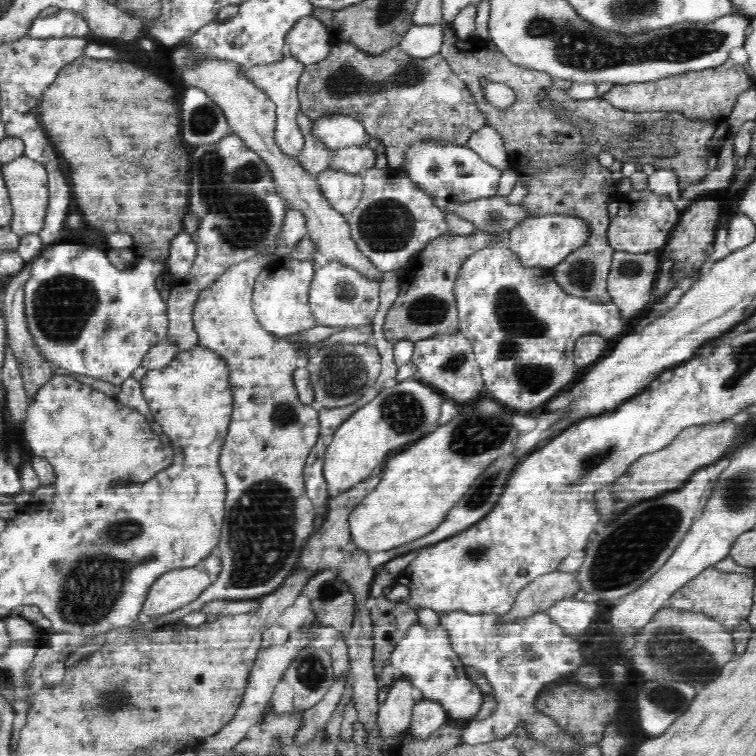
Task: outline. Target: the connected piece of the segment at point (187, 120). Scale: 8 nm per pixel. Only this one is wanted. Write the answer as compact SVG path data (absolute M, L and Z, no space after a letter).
M187 86L180 106L181 135L189 146L214 144L224 136L235 134L228 126L228 119L221 108L201 89L196 86Z

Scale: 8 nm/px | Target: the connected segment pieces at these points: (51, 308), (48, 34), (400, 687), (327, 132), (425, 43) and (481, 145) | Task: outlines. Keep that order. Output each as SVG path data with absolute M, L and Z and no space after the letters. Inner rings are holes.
M59 242L45 247L29 269L24 309L28 330L46 362L71 374L92 376L121 386L141 366L152 346L156 346L166 336L168 306L156 289L156 278L164 274L167 265L139 258L133 268L118 269L111 263L107 253L104 249L72 242Z
M62 10L54 16L38 16L32 20L28 36L34 38L62 38L77 36L84 38L90 34L88 21L78 12Z
M408 676L396 678L390 688L386 688L387 699L379 707L377 715L378 728L384 738L394 737L411 727L412 710L417 703L412 697L414 688Z
M346 114L324 115L311 123L311 132L324 146L334 151L348 146L362 146L370 140L364 123Z
M442 24L412 25L399 47L414 58L439 55L444 42Z
M484 125L470 135L465 145L501 172L511 169L501 134L495 128Z

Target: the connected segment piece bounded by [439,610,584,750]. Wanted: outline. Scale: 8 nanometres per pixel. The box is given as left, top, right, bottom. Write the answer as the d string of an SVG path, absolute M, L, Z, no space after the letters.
M454 610L439 616L439 624L448 631L453 650L460 661L465 666L472 666L483 672L492 686L497 702L496 710L489 718L482 721L470 720L464 726L460 743L497 741L512 734L518 722L524 722L536 740L548 742L552 748L576 748L574 738L566 736L566 732L562 732L552 718L538 714L534 708L536 694L541 693L542 686L584 666L580 644L571 635L567 635L547 612L517 618L503 625L494 613L468 614L463 610Z

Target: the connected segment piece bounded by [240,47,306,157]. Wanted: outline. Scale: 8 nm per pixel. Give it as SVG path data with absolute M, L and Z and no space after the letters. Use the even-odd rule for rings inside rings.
M286 47L282 56L282 60L272 62L272 64L264 64L264 66L241 66L240 71L248 77L258 88L261 88L272 102L276 105L276 128L275 128L275 141L278 148L288 156L298 157L304 148L305 138L302 134L301 128L297 123L297 112L301 110L301 104L297 95L297 86L299 78L305 75L306 65L298 62Z

